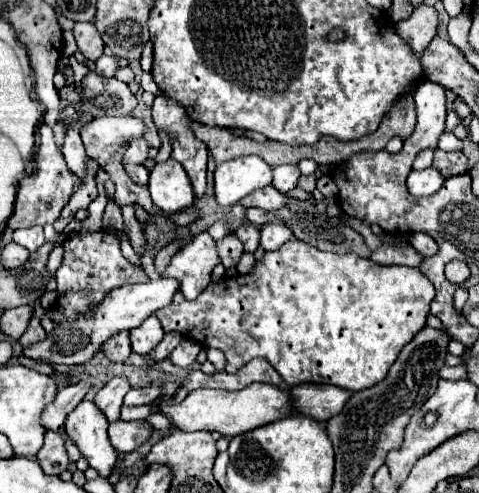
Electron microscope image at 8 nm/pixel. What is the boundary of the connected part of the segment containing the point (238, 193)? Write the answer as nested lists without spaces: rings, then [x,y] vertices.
[[[246,155],[216,165],[214,197],[220,205],[234,205],[242,197],[270,183],[272,183],[270,165],[258,155]]]

